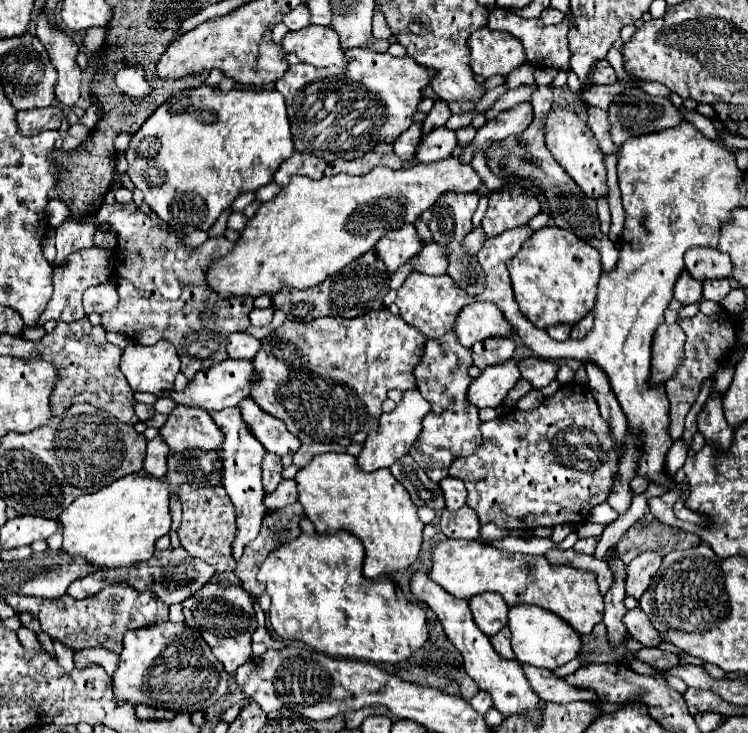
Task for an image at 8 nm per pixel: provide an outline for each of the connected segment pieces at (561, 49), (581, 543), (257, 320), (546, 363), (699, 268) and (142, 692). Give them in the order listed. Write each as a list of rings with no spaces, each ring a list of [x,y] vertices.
[[[494,8],[490,10],[490,16],[488,16],[488,28],[492,30],[502,30],[502,32],[508,32],[512,36],[516,36],[524,50],[526,50],[526,60],[538,68],[556,68],[556,70],[568,70],[570,68],[570,48],[568,48],[568,30],[572,26],[572,14],[568,12],[566,18],[556,24],[556,26],[546,26],[540,18],[532,18],[532,20],[526,20],[526,18],[520,18],[504,8]]]
[[[582,538],[574,544],[574,552],[580,552],[580,554],[594,554],[594,548],[596,548],[596,540],[594,538]]]
[[[254,308],[250,312],[250,322],[252,326],[266,326],[272,322],[272,308],[266,308],[266,310],[260,310],[260,308]]]
[[[530,356],[520,362],[520,370],[522,370],[522,378],[528,380],[534,388],[544,388],[556,378],[558,364],[554,360]]]
[[[690,248],[684,256],[686,270],[696,276],[696,280],[708,278],[728,278],[732,274],[732,264],[728,254],[712,248]]]
[[[160,624],[160,628],[140,628],[126,632],[118,668],[112,674],[114,698],[122,704],[144,704],[172,712],[198,712],[214,706],[228,690],[230,676],[216,660],[200,632],[182,624]]]

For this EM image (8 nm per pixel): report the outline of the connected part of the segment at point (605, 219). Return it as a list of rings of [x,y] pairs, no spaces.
[[[606,196],[598,198],[598,220],[600,220],[602,234],[608,234],[608,230],[610,230],[610,208],[608,208]]]

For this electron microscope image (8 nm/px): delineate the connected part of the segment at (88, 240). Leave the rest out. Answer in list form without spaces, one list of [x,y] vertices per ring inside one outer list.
[[[64,222],[60,228],[56,228],[56,260],[50,266],[56,268],[64,264],[68,254],[82,248],[90,248],[94,244],[94,232],[96,226],[76,222]]]

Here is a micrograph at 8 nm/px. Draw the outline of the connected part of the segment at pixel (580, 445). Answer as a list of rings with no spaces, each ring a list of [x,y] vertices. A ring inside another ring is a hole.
[[[566,384],[554,396],[546,398],[536,410],[512,410],[508,416],[498,416],[480,426],[484,442],[468,458],[454,460],[450,476],[466,484],[466,504],[476,510],[480,524],[494,522],[502,530],[534,530],[538,526],[580,524],[588,512],[606,502],[612,478],[618,472],[616,440],[608,422],[600,416],[598,404],[588,386]]]

